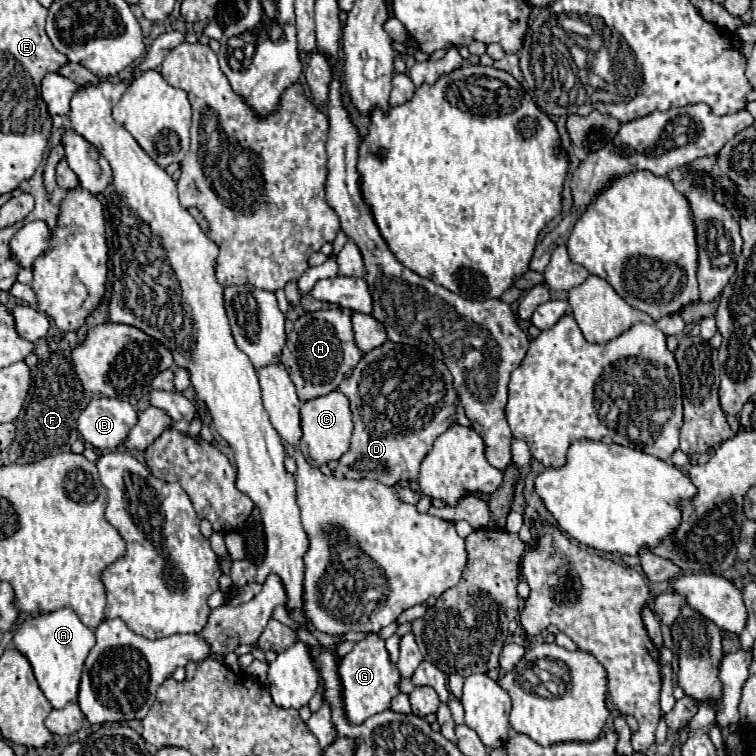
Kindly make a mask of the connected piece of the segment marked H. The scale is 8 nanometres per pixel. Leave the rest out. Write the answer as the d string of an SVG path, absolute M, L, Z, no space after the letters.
M339 307L306 313L294 323L294 331L286 337L280 363L288 371L302 403L336 391L338 385L352 375L354 367L362 359L362 351L354 343L352 313L350 309Z

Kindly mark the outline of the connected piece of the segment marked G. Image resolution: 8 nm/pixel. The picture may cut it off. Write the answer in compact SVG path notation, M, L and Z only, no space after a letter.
M370 633L368 639L356 643L354 649L340 659L338 677L342 683L344 715L350 725L362 725L368 717L386 711L390 707L390 701L400 693L398 689L400 673L396 665L390 661L384 641L376 633Z

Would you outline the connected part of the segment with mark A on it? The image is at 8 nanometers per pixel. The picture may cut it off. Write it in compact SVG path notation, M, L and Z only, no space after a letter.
M58 609L48 615L26 619L14 633L14 647L30 661L36 681L54 709L78 701L78 687L84 661L94 647L94 631L88 629L74 611Z

